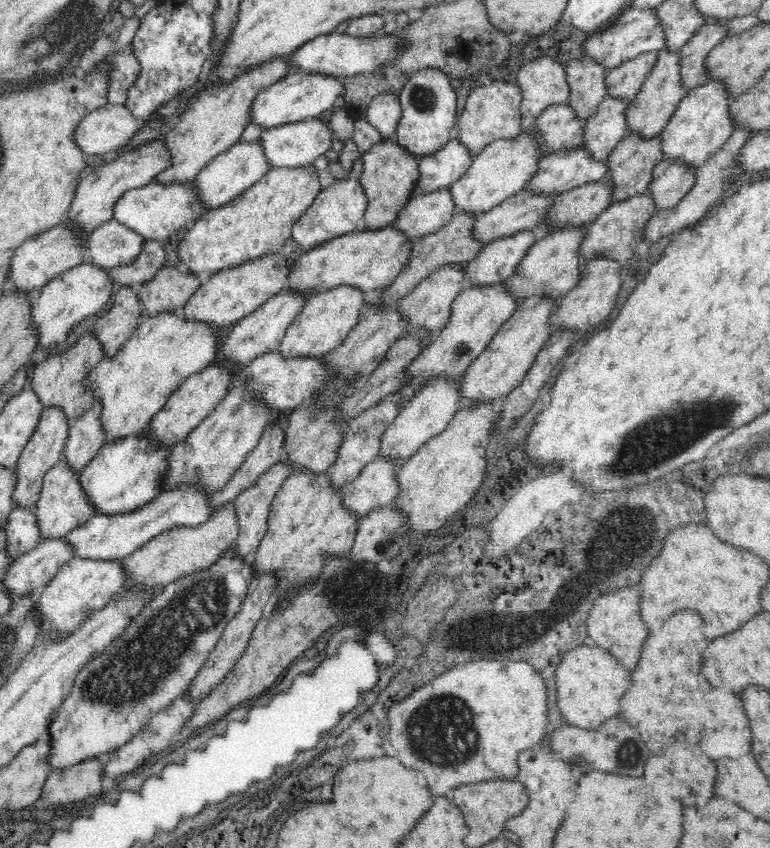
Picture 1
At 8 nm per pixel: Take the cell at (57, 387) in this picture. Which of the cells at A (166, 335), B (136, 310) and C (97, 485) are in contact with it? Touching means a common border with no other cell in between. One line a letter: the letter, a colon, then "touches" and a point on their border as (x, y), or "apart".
A: touches (87, 386)
B: touches (100, 343)
C: apart

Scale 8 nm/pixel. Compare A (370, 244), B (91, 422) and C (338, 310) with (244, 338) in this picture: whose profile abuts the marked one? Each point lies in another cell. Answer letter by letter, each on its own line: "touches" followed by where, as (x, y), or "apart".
A: touches (297, 290)
B: apart
C: touches (292, 322)

